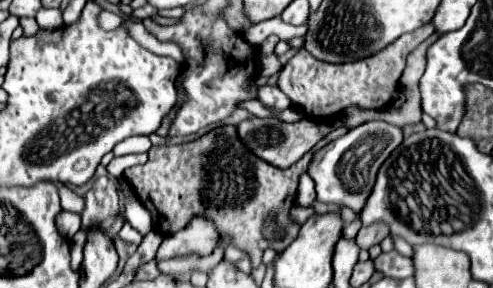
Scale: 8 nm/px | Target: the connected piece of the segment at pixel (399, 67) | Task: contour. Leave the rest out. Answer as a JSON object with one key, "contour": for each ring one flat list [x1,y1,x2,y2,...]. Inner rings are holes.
{"contour":[[428,23,412,33,398,37,394,43,390,43,386,49,378,51,376,55,370,55,354,63,342,63,342,65,318,61,308,51,300,49,282,67,276,85,280,85,280,91,288,95,292,105,298,105,308,117,334,117,348,107,360,107,360,109,388,107,394,93,400,87,398,79,406,67,406,57,432,33,434,33,434,25]]}

